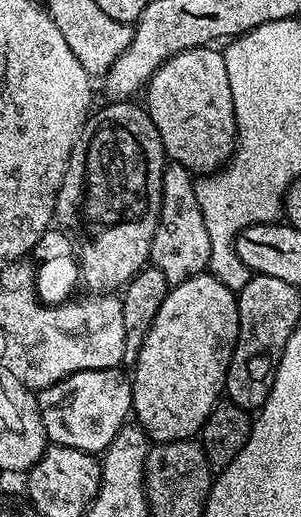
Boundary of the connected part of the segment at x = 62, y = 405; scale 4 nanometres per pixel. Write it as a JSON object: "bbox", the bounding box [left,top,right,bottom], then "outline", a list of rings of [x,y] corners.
{"bbox":[36,368,133,453],"outline":[[[121,368],[83,370],[40,389],[36,398],[46,437],[65,448],[104,453],[115,434],[125,427],[133,410],[133,381],[123,373]]]}

